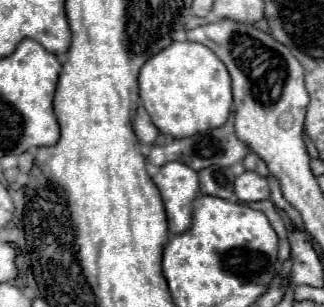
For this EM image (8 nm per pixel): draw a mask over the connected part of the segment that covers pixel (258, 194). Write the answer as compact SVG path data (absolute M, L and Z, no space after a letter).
M245 170L235 180L235 194L241 202L257 202L269 198L269 184L267 178L259 176L257 172Z

